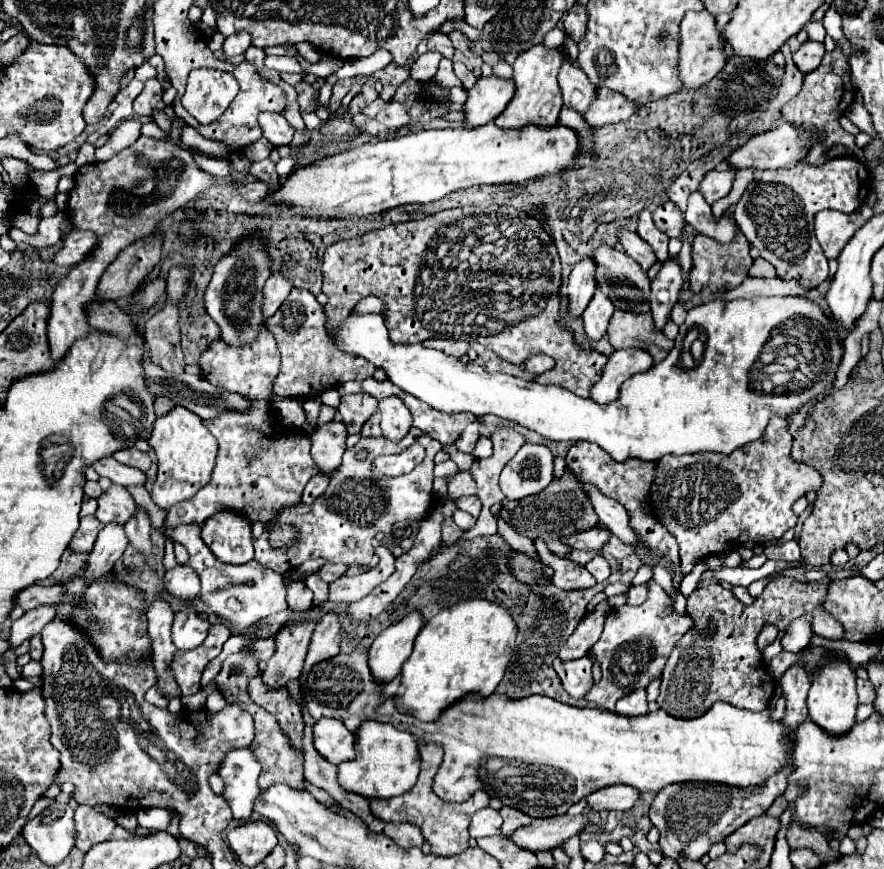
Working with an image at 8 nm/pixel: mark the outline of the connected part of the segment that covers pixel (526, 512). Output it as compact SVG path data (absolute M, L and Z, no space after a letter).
M566 467L564 475L560 479L552 479L552 483L538 495L530 495L530 497L524 497L520 501L504 501L504 507L500 511L500 517L514 529L518 531L520 535L526 535L530 537L532 541L534 539L542 539L548 549L558 555L558 557L566 557L572 547L566 545L562 539L564 537L570 537L574 533L580 533L580 531L586 531L586 529L592 529L598 525L598 515L592 507L592 501L590 497L586 495L586 491L582 489L582 485L578 481L574 481L574 473L572 469Z

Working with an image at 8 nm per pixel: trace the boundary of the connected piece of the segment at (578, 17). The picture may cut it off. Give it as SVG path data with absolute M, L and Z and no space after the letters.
M574 5L564 19L564 27L566 27L566 33L570 33L574 37L574 41L578 43L586 29L586 7Z

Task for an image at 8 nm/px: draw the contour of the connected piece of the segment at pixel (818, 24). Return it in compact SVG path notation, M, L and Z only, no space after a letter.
M810 21L810 23L804 25L804 29L808 31L808 37L812 41L824 41L824 37L826 37L826 31L822 27L822 21Z

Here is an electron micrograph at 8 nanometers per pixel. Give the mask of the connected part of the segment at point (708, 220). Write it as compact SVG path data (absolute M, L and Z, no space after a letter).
M694 191L688 201L688 211L684 213L684 219L688 225L692 225L698 233L712 237L720 243L732 243L738 235L738 225L732 217L720 215L714 217L712 207L704 201L704 197Z

